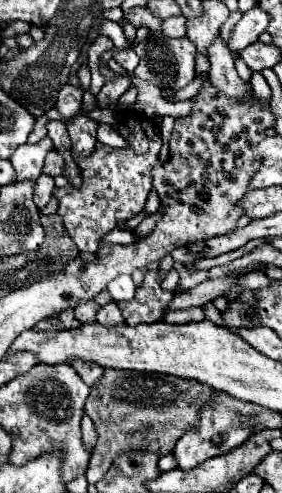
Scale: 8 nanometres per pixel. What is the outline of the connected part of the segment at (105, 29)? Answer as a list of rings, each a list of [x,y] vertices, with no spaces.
[[[104,19],[104,21],[100,23],[100,27],[98,27],[98,35],[106,35],[106,37],[110,37],[110,39],[114,41],[116,47],[124,47],[124,45],[126,45],[124,31],[122,31],[122,27],[120,27],[118,23],[114,23],[114,21]]]

